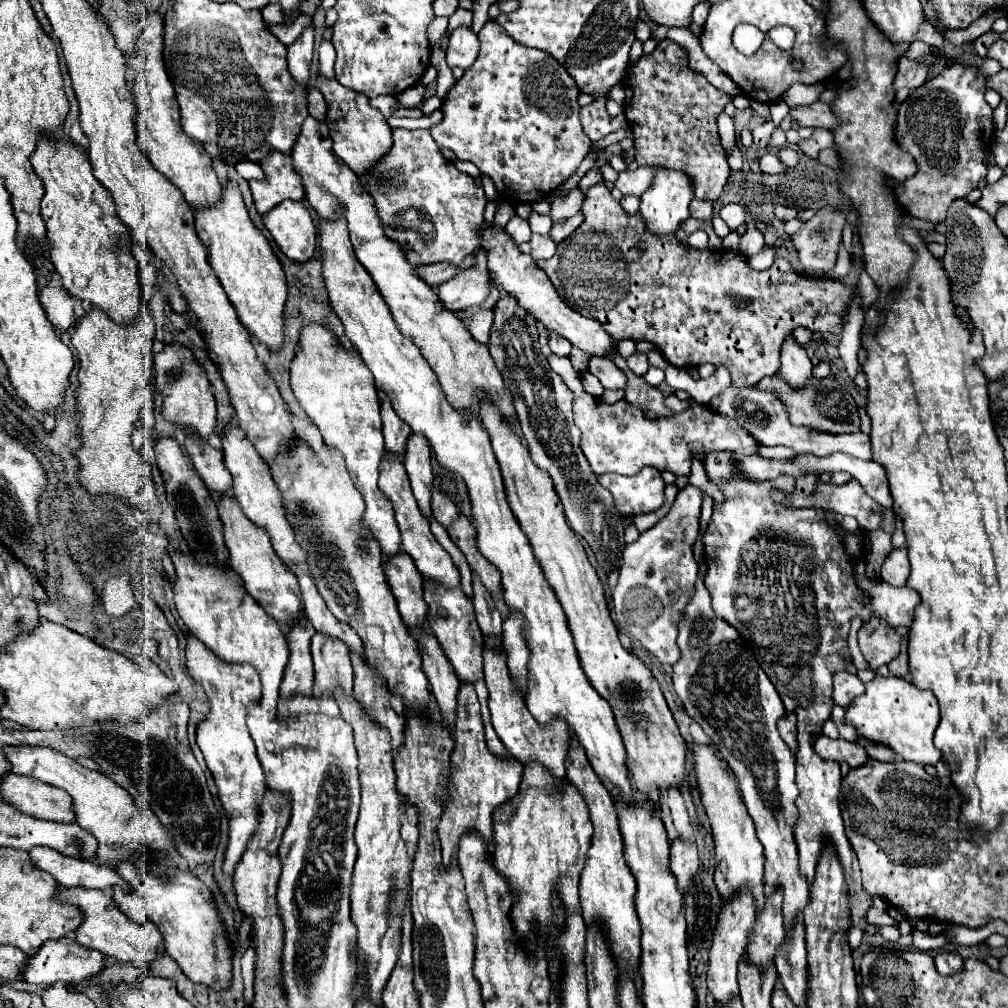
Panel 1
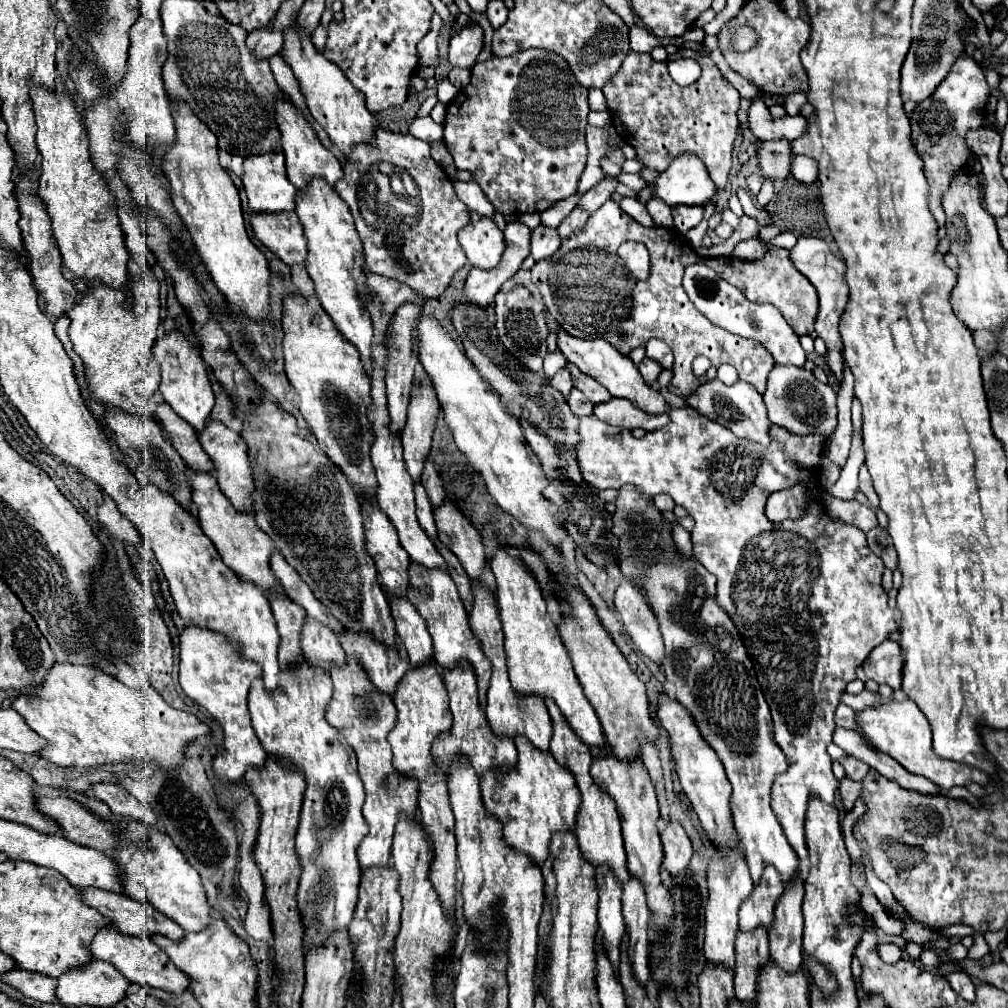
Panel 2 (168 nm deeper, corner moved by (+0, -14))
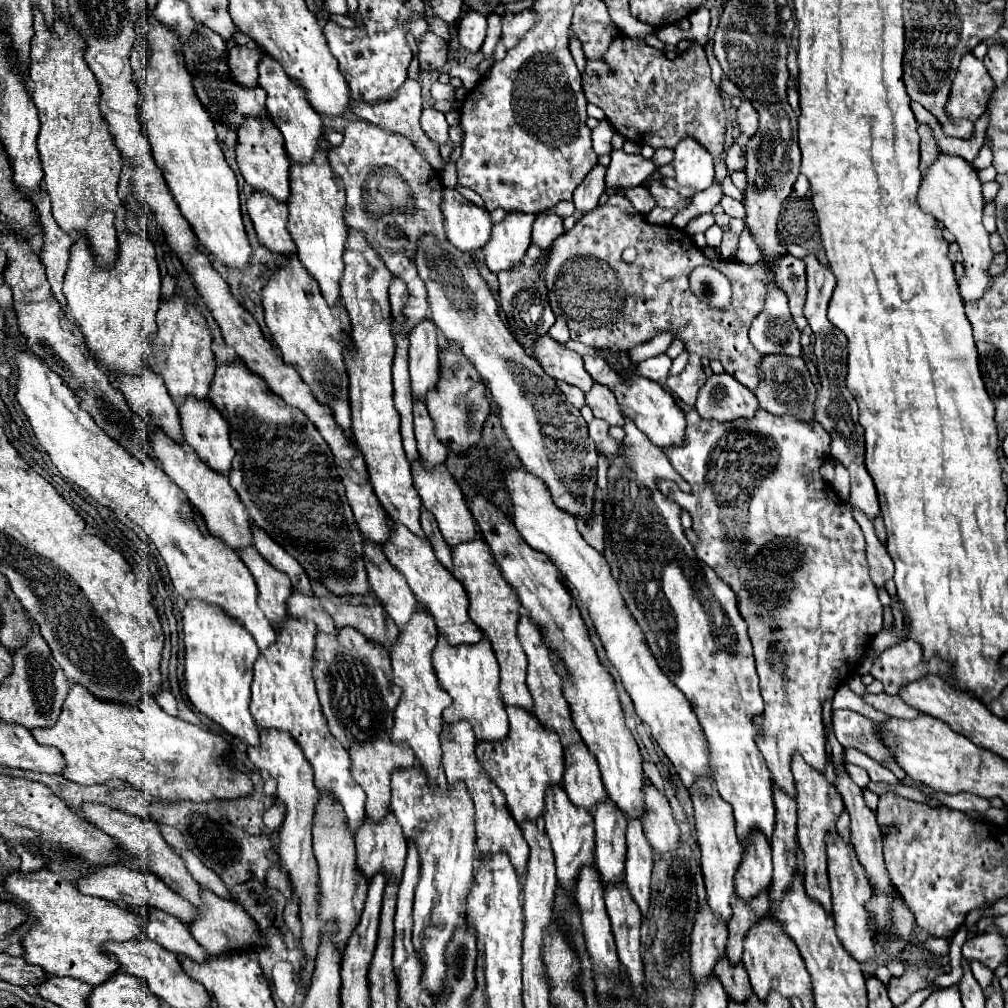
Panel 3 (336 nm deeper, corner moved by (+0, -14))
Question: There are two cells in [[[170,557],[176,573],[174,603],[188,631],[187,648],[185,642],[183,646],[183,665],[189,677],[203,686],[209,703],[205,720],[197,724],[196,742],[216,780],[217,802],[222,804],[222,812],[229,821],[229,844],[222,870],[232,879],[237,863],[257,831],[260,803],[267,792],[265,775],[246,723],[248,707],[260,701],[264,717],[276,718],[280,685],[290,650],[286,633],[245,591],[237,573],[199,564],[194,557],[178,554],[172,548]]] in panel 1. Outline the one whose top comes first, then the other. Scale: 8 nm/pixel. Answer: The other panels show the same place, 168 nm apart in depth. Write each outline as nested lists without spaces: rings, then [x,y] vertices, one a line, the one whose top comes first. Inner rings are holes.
[[[170,548],[170,557],[175,566],[176,584],[173,586],[174,603],[181,620],[187,626],[187,636],[203,642],[208,650],[227,664],[250,664],[255,669],[262,685],[261,710],[266,719],[276,718],[279,703],[279,690],[287,667],[290,650],[286,633],[279,624],[261,608],[257,601],[245,591],[241,577],[234,571],[223,571],[214,566],[199,564],[194,557],[182,555]]]
[[[187,636],[186,639],[189,642],[187,642],[187,648],[184,642],[183,665],[186,667],[186,673],[189,677],[203,686],[202,688],[205,689],[204,692],[207,694],[206,699],[208,699],[209,703],[209,712],[205,715],[205,720],[201,720],[197,724],[196,742],[203,753],[207,768],[209,768],[213,778],[216,780],[217,802],[222,804],[222,812],[229,821],[229,844],[226,846],[222,870],[229,879],[232,879],[235,875],[237,863],[241,861],[247,844],[249,844],[253,834],[257,831],[259,815],[261,815],[260,803],[262,803],[263,795],[267,792],[265,775],[263,775],[261,763],[259,763],[256,756],[255,743],[250,736],[248,723],[246,723],[248,707],[262,698],[262,685],[257,671],[250,664],[227,664],[219,660],[197,638]]]

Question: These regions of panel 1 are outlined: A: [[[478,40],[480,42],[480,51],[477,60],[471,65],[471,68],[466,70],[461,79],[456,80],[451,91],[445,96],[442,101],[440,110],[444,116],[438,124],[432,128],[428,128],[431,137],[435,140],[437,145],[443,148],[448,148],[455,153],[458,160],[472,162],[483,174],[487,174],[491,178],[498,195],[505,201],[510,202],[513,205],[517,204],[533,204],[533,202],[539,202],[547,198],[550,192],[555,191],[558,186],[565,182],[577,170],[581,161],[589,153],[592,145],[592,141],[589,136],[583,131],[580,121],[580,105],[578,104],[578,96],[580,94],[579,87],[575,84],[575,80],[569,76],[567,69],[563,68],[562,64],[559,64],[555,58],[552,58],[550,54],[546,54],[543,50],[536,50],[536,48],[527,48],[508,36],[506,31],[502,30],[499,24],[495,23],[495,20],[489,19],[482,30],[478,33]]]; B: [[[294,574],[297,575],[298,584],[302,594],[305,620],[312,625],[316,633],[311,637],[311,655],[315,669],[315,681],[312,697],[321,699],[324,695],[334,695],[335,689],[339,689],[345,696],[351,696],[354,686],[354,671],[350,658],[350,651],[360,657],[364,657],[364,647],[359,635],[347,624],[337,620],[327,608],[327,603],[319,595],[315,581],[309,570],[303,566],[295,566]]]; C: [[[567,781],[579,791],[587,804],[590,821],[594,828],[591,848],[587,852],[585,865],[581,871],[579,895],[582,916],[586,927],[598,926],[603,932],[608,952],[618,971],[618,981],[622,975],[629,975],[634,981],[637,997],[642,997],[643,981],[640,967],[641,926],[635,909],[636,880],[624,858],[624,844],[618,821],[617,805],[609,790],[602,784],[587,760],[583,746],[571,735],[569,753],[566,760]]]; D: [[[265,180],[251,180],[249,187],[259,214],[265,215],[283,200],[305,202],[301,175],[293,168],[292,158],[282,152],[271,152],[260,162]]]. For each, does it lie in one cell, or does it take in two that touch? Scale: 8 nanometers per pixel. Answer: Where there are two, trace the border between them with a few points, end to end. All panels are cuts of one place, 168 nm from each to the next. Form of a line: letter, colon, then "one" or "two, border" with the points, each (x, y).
A: one
B: two, border (316, 633), (319, 632), (340, 639), (350, 650)
C: one
D: one

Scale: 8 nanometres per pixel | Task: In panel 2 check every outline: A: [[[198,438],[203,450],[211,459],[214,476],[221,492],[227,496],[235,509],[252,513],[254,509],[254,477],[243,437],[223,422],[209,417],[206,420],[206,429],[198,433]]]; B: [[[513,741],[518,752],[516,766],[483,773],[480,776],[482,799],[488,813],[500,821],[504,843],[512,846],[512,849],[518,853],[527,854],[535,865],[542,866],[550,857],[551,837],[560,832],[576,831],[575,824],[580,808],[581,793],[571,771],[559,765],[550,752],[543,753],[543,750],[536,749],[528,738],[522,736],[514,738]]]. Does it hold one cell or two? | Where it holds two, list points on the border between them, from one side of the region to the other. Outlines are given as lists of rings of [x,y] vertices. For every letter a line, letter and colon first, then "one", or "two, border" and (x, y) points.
A: one
B: one

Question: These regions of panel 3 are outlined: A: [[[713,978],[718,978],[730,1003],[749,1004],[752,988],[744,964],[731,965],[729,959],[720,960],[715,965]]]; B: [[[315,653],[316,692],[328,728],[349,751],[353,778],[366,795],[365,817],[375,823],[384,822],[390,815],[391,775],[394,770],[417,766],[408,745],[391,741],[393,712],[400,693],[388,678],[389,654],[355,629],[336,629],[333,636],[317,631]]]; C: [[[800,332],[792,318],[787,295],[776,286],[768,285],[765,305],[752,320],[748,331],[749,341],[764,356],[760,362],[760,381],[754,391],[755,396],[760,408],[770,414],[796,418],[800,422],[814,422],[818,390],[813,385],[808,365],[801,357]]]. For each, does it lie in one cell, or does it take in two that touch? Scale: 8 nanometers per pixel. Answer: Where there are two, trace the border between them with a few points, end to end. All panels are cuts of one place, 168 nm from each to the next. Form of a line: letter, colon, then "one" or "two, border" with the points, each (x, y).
A: one
B: one
C: two, border (764, 356), (778, 353), (800, 357)

